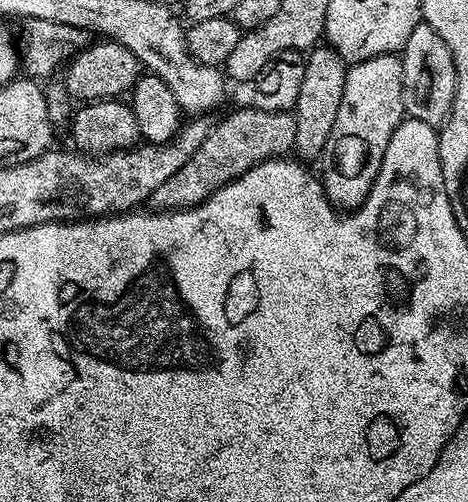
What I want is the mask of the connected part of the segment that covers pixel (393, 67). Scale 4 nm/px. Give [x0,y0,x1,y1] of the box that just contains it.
[321,53,403,212]

